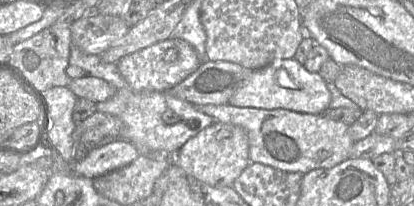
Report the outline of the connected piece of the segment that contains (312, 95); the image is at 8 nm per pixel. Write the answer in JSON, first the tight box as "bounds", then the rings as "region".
{"bounds":[228,59,331,114],"region":[[[294,59],[276,60],[262,69],[253,70],[228,104],[241,108],[285,109],[297,113],[322,114],[331,102],[331,94],[326,84],[318,73],[308,72]]]}

